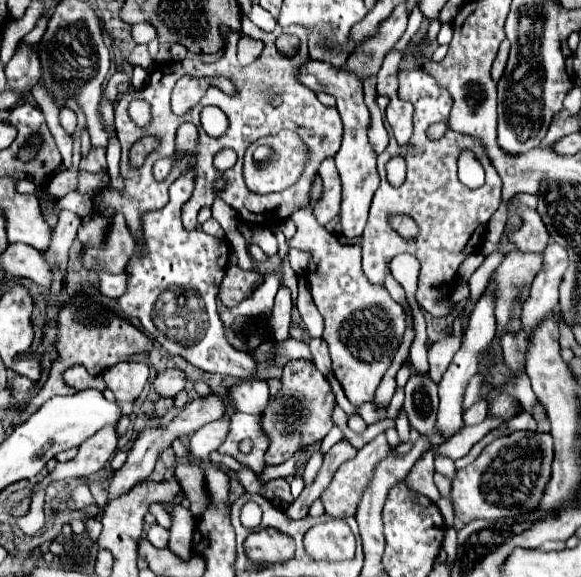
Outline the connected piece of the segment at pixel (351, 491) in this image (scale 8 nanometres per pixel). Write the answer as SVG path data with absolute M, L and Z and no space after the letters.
M378 434L372 442L368 442L362 450L358 450L354 460L344 462L334 474L332 484L320 496L326 508L326 514L332 518L346 518L356 514L356 506L360 502L360 494L372 478L372 466L390 452L384 434Z

